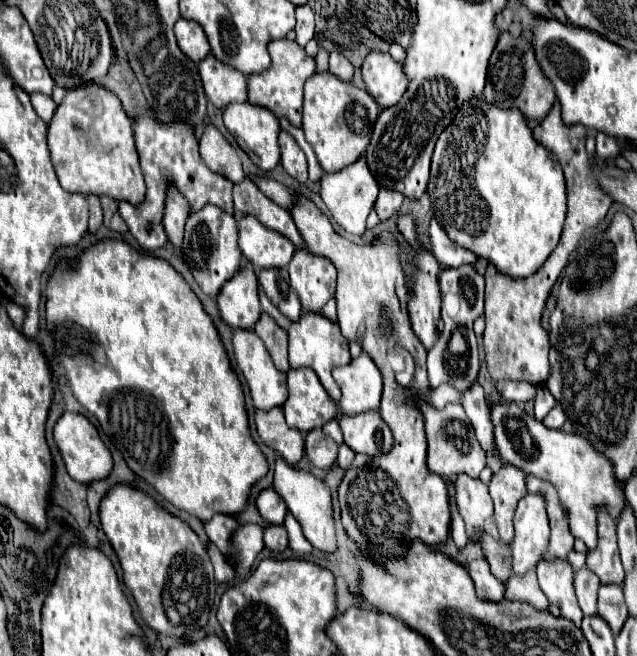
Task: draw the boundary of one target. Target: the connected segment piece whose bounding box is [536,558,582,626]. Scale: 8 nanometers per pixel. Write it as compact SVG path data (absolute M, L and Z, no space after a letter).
M540 560L536 564L536 574L538 574L538 584L550 604L556 604L562 612L564 618L572 620L576 626L582 622L582 612L574 596L574 568L568 560Z

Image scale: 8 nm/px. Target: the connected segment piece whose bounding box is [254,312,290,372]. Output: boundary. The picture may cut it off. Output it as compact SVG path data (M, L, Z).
M262 314L262 318L258 320L254 332L260 336L260 340L266 344L274 364L278 370L282 372L288 372L288 352L286 352L286 346L288 346L288 336L286 336L286 330L280 328L274 318L270 314Z

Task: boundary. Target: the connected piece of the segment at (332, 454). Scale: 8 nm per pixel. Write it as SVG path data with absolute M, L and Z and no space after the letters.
M320 428L306 434L306 456L316 468L328 470L338 456L338 444Z

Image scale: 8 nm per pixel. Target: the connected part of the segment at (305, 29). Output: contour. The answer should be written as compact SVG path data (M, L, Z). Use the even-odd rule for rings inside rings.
M308 4L296 8L296 42L306 46L314 38L314 12Z

